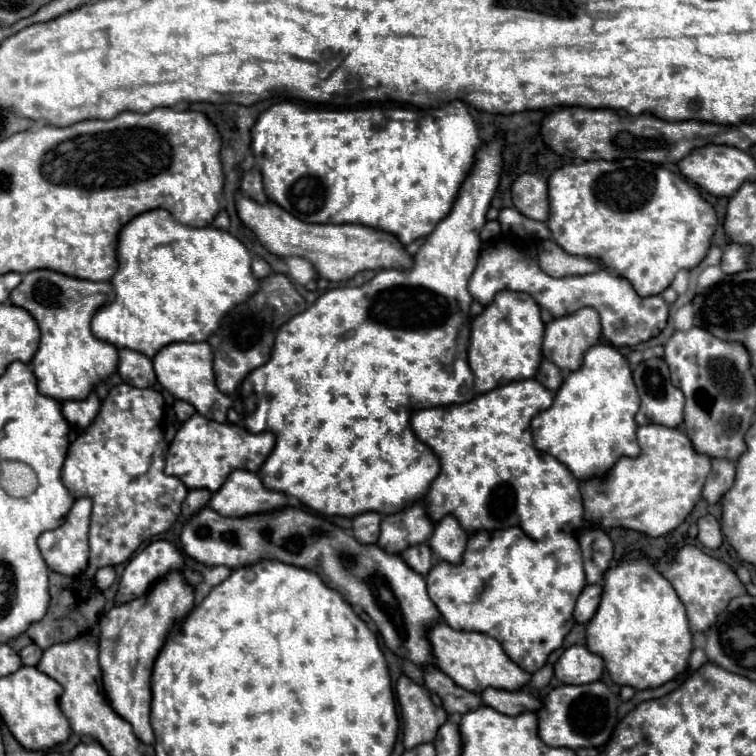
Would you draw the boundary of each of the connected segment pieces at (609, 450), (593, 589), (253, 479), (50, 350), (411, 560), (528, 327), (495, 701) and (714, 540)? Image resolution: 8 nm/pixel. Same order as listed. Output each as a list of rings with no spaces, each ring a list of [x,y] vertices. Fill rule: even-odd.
[[[596,343],[584,353],[580,369],[564,377],[554,403],[532,419],[534,445],[564,463],[576,479],[604,475],[620,457],[640,453],[634,421],[638,409],[640,397],[628,361],[614,345]]]
[[[586,585],[586,589],[580,593],[578,601],[576,601],[576,609],[574,609],[574,621],[576,623],[588,623],[592,619],[592,615],[598,609],[598,601],[602,595],[602,587],[600,585]]]
[[[236,469],[228,475],[224,485],[212,493],[208,505],[226,517],[244,517],[246,513],[282,509],[286,505],[286,495],[264,489],[256,473]]]
[[[36,269],[24,275],[22,283],[10,293],[10,303],[26,309],[40,327],[40,345],[32,359],[32,371],[38,379],[38,391],[58,401],[70,401],[74,397],[86,397],[102,379],[116,371],[118,349],[92,335],[90,321],[94,313],[114,301],[114,289],[108,281],[80,281],[66,277],[50,269]],[[40,283],[48,283],[56,295],[42,301],[36,295]]]
[[[420,543],[420,545],[410,545],[406,547],[400,557],[416,571],[416,573],[422,573],[426,575],[432,567],[432,549],[426,545],[426,543]]]
[[[500,291],[494,301],[472,319],[468,365],[474,373],[474,391],[486,393],[510,381],[532,379],[542,361],[542,337],[544,323],[540,319],[538,303],[528,293]]]
[[[484,689],[480,693],[484,705],[504,713],[504,715],[518,715],[522,711],[538,711],[538,699],[524,691],[504,691],[504,689]]]
[[[704,515],[698,519],[698,541],[710,549],[720,547],[722,543],[722,531],[718,521],[712,515]]]

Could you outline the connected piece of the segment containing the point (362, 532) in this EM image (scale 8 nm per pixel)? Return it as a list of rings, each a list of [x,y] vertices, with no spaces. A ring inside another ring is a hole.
[[[362,513],[352,519],[352,533],[358,541],[376,543],[380,535],[380,515],[378,513]]]

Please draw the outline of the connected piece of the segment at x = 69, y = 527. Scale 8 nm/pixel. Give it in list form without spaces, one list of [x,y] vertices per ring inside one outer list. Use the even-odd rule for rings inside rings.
[[[80,497],[74,501],[72,509],[64,517],[64,523],[58,529],[44,531],[38,537],[38,547],[52,571],[58,573],[82,573],[88,567],[88,525],[90,525],[90,511],[92,511],[92,501],[88,497]]]

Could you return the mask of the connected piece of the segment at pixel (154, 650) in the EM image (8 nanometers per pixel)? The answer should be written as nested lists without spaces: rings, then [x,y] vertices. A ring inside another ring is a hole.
[[[170,571],[146,595],[112,607],[100,619],[100,665],[106,695],[112,709],[132,723],[136,737],[148,745],[154,745],[154,733],[150,725],[152,665],[172,625],[186,617],[186,613],[194,607],[194,591],[194,585],[186,581],[182,571]]]

